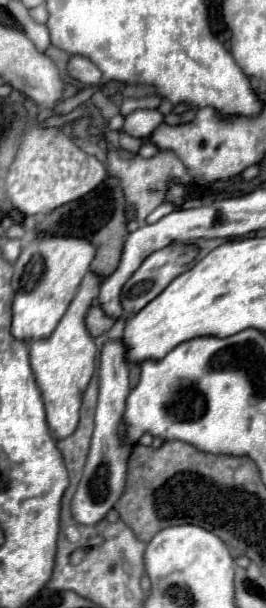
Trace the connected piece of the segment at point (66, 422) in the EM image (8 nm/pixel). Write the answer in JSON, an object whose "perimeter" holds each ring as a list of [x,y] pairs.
{"perimeter":[[[88,272],[80,284],[78,294],[74,296],[66,314],[58,322],[56,330],[48,338],[42,338],[42,340],[36,340],[30,344],[32,372],[36,378],[36,384],[42,392],[48,428],[52,430],[56,440],[64,440],[74,434],[74,430],[78,426],[78,418],[80,418],[82,394],[96,368],[96,346],[84,326],[84,316],[90,308],[90,300],[98,296],[98,282],[100,282],[100,278],[92,272]]]}

